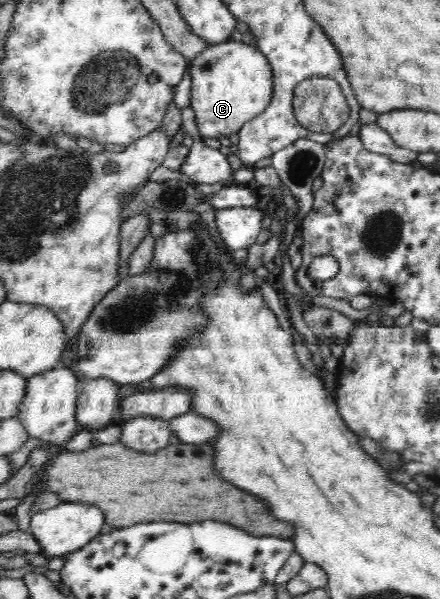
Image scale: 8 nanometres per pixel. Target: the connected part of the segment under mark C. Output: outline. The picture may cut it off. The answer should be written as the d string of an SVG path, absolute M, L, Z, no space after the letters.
M228 40L215 45L208 45L198 57L190 61L191 99L190 108L194 111L196 126L201 138L220 140L224 136L239 132L241 126L249 119L262 114L271 103L273 96L274 74L271 63L266 55L254 45L247 45L242 41Z

